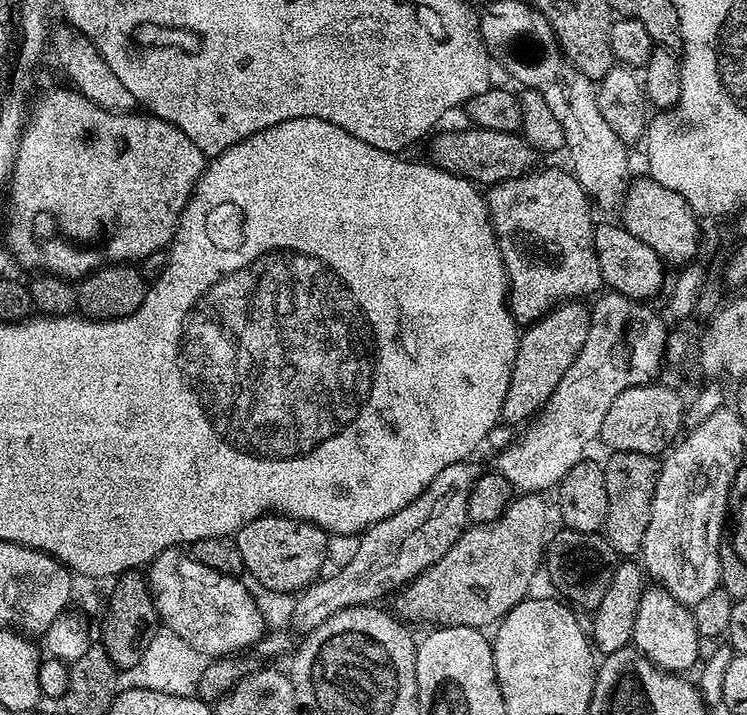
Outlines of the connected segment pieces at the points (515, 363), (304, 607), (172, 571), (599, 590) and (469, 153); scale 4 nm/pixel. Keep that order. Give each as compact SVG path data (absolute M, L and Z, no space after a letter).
M565 302L533 321L521 340L517 341L512 358L510 382L503 398L500 420L508 426L520 426L533 419L549 400L554 387L570 368L585 345L589 334L589 309L580 302Z
M463 460L454 466L446 466L446 470L442 470L442 474L438 474L434 482L426 486L424 493L410 502L410 506L359 533L360 541L354 559L347 566L335 569L331 573L333 576L318 578L299 593L291 627L296 627L300 634L310 633L322 626L322 622L326 622L326 618L333 616L339 608L379 601L376 600L379 596L399 589L434 566L434 562L438 562L438 558L442 558L442 554L446 554L446 550L450 550L464 529L469 527L470 490L482 474L482 468L472 463Z
M168 548L158 554L147 565L146 579L159 623L209 658L231 657L263 639L263 618L241 579L223 576L210 566L202 566L202 562L194 562L187 551Z
M561 527L559 531L560 533L553 540L551 537L546 544L546 572L548 568L549 578L556 583L557 590L561 592L559 595L569 605L577 609L594 610L602 602L602 594L606 594L610 586L612 569L618 553L609 546L603 535L576 532L573 528L565 527Z
M467 127L461 132L437 131L431 137L433 140L428 152L432 155L430 163L433 168L466 178L477 186L491 186L519 176L527 176L530 170L537 167L537 149L533 148L523 135L489 128Z

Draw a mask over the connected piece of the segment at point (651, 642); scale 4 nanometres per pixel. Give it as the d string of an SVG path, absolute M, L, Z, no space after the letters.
M645 587L642 598L638 602L638 618L634 618L632 635L634 647L663 672L684 674L687 673L687 668L697 667L701 659L700 643L702 637L692 617L692 608L686 604L679 604L665 588Z

